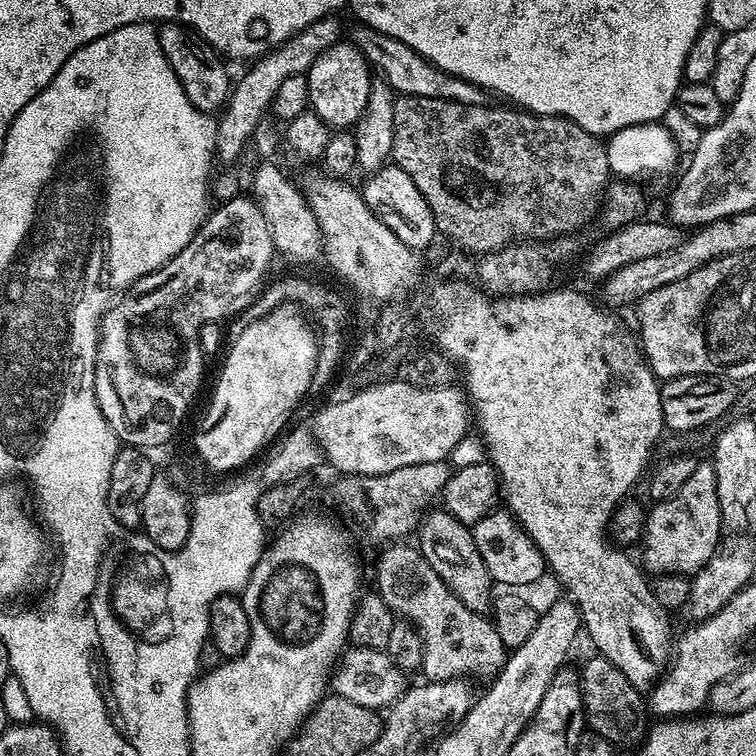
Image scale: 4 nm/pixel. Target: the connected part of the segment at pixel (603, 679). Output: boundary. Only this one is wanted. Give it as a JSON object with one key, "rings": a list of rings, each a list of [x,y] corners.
{"rings":[[[592,654],[592,657],[581,666],[580,672],[578,671],[578,683],[584,707],[584,718],[591,731],[612,741],[617,746],[632,743],[635,745],[645,735],[645,697],[644,700],[640,697],[643,696],[641,689],[636,688],[630,682],[630,678],[626,678],[626,674],[622,674],[622,670],[618,670],[618,666],[610,663],[605,656]]]}

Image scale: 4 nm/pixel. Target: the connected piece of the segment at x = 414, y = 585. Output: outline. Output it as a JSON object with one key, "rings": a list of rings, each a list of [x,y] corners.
{"rings":[[[392,542],[380,556],[376,564],[375,591],[386,602],[397,617],[403,618],[420,635],[422,654],[422,672],[428,680],[451,680],[461,674],[481,668],[484,672],[495,674],[504,667],[506,649],[502,638],[498,638],[498,630],[493,626],[487,615],[475,612],[466,607],[465,604],[449,590],[448,584],[437,574],[434,566],[426,562],[424,555],[420,553],[419,547],[408,545],[408,542]]]}

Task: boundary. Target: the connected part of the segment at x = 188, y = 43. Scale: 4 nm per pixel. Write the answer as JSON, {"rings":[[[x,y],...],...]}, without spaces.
{"rings":[[[175,22],[161,23],[158,35],[162,54],[166,54],[170,70],[174,70],[182,90],[186,90],[186,98],[190,98],[192,105],[200,112],[219,113],[228,103],[228,93],[231,92],[234,83],[233,77],[228,77],[229,65],[225,63],[220,53],[211,48],[201,36],[193,34]]]}

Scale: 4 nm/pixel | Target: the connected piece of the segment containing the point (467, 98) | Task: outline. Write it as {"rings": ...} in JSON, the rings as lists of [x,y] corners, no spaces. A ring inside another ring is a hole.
{"rings":[[[356,26],[350,37],[350,43],[359,50],[369,65],[378,73],[393,93],[402,96],[421,96],[422,98],[442,98],[453,100],[459,104],[488,104],[489,93],[476,84],[470,84],[457,76],[450,76],[422,58],[410,46],[398,42],[398,38],[390,38],[373,28]]]}

